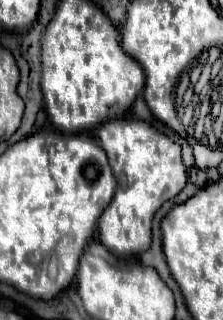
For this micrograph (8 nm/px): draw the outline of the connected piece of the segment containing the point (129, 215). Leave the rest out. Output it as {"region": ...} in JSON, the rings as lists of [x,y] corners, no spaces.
{"region":[[[127,118],[107,120],[99,130],[99,142],[117,180],[115,196],[99,218],[99,240],[117,256],[137,256],[151,246],[153,214],[185,188],[181,148],[147,122]]]}

